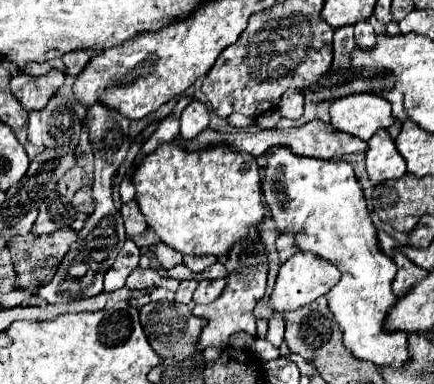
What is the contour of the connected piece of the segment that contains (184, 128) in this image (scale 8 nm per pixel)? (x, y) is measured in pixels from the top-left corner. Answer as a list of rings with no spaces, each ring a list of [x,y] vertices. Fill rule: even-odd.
[[[191,101],[181,113],[181,137],[193,139],[209,127],[209,111],[201,101]]]

